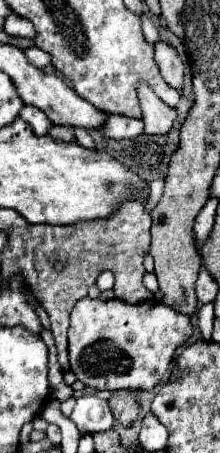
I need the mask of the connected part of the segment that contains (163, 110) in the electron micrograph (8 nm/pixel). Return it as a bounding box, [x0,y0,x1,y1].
[138,84,178,134]

